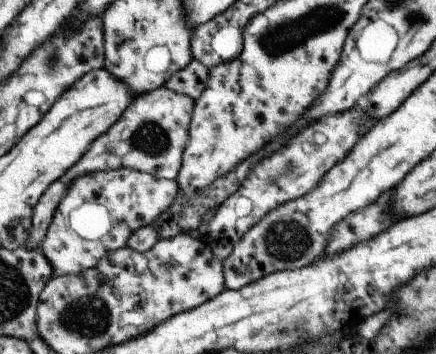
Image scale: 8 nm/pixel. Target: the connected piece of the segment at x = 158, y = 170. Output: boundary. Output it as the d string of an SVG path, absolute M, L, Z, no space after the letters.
M164 87L138 95L130 100L119 119L91 142L87 151L59 179L51 182L33 208L31 227L27 240L28 249L41 245L52 215L65 191L76 177L98 171L113 171L119 168L132 169L163 179L175 179L180 170L180 161L188 136L188 125L193 102L187 96Z

